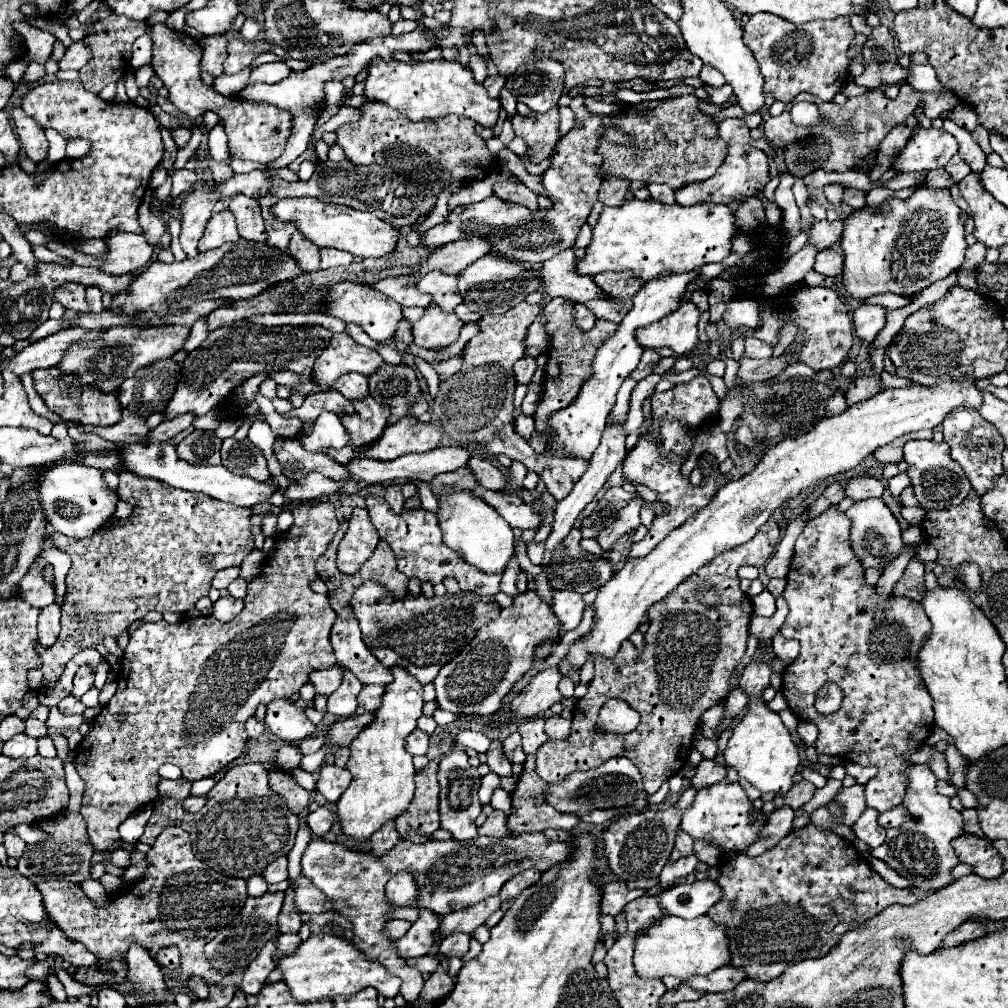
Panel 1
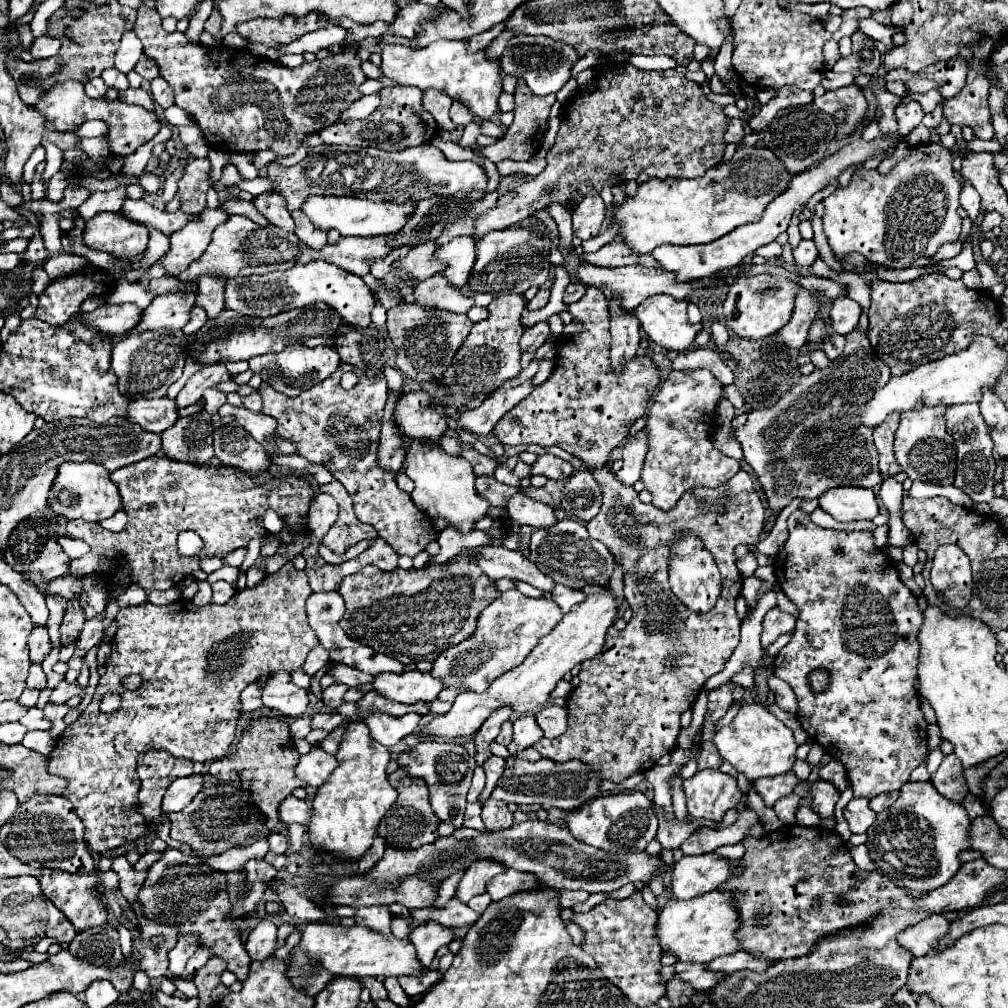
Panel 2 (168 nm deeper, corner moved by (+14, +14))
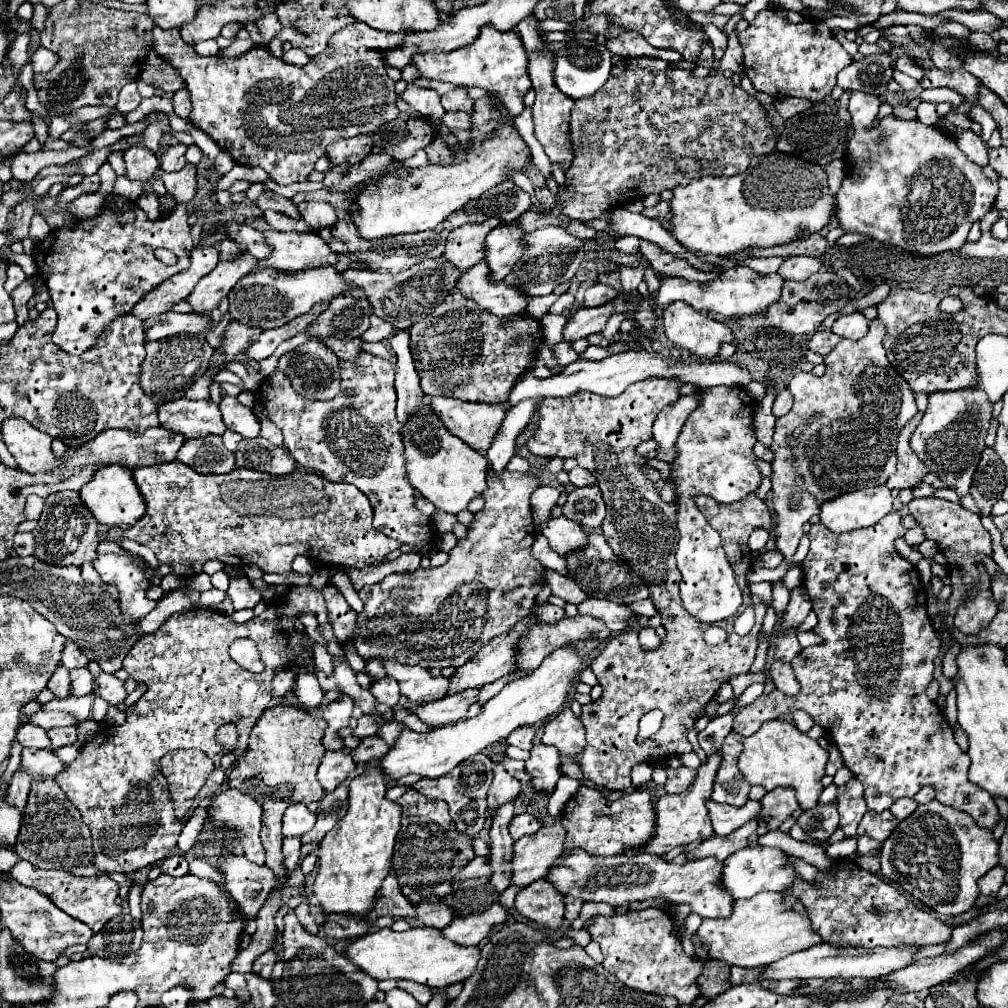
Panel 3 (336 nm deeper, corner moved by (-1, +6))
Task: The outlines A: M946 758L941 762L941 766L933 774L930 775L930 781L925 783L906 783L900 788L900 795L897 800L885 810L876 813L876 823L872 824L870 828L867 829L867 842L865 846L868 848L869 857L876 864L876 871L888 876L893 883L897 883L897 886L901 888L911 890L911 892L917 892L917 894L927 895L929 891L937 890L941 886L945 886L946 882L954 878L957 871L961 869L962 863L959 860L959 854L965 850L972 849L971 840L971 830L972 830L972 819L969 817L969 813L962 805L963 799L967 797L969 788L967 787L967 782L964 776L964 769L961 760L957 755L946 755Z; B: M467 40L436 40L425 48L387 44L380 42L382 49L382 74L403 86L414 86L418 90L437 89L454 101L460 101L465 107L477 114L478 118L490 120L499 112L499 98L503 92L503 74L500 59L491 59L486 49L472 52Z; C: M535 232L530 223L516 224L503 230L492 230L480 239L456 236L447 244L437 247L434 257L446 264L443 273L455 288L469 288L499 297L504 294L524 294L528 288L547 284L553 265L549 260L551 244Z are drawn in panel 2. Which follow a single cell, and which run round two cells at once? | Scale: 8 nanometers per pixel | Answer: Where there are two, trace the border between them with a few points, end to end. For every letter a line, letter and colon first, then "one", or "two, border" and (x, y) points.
A: two, border (930, 780), (930, 783), (942, 795), (961, 804)
B: one
C: two, border (478, 239), (475, 245), (475, 258), (466, 286)

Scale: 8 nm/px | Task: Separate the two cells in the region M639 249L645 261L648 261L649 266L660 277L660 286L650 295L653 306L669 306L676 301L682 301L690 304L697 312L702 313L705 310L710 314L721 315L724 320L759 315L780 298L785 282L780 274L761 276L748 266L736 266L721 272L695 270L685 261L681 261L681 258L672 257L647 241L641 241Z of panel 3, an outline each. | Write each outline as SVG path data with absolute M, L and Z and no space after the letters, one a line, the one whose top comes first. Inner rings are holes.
M641 241L639 249L639 253L659 277L672 275L672 277L683 278L687 281L709 282L709 279L716 278L720 273L719 271L702 272L692 269L692 266L681 261L681 258L672 257L647 241Z
M736 266L724 270L716 278L709 279L709 282L687 281L683 278L663 275L660 277L660 286L650 295L653 306L669 306L676 301L690 304L697 312L706 311L721 315L724 320L731 320L733 317L745 317L759 315L767 306L780 298L785 278L780 274L768 274L761 276L748 266Z

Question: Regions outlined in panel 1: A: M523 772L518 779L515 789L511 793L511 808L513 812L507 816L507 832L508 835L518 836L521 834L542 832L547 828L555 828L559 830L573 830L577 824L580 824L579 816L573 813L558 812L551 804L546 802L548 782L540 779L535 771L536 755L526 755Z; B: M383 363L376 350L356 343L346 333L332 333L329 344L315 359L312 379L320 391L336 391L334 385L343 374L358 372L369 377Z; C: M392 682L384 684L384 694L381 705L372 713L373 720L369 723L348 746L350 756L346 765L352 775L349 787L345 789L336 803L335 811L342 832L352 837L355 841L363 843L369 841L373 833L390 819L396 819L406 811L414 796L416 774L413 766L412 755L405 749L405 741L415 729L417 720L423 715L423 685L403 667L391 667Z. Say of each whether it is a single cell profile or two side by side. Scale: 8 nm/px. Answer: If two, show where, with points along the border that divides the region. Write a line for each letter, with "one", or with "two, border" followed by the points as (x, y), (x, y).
A: one
B: one
C: one

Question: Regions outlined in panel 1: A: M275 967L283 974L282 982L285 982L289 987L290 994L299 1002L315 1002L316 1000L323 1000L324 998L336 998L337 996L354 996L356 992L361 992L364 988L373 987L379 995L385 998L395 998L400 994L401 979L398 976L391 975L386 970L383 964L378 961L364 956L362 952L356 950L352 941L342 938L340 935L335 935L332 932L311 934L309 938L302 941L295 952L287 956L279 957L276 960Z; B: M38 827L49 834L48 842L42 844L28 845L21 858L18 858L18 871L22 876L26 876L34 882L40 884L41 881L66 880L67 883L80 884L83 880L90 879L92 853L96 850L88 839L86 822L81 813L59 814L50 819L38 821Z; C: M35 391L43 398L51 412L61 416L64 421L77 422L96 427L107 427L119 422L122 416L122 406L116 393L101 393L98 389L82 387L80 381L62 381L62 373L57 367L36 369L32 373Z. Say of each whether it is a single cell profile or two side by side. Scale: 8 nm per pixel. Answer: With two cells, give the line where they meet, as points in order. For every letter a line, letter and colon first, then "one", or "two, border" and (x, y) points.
A: one
B: one
C: one

